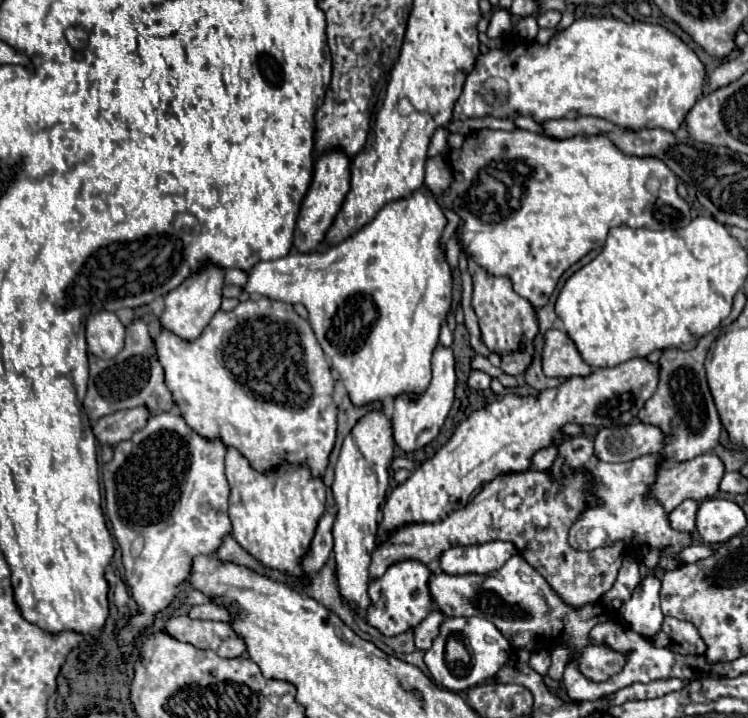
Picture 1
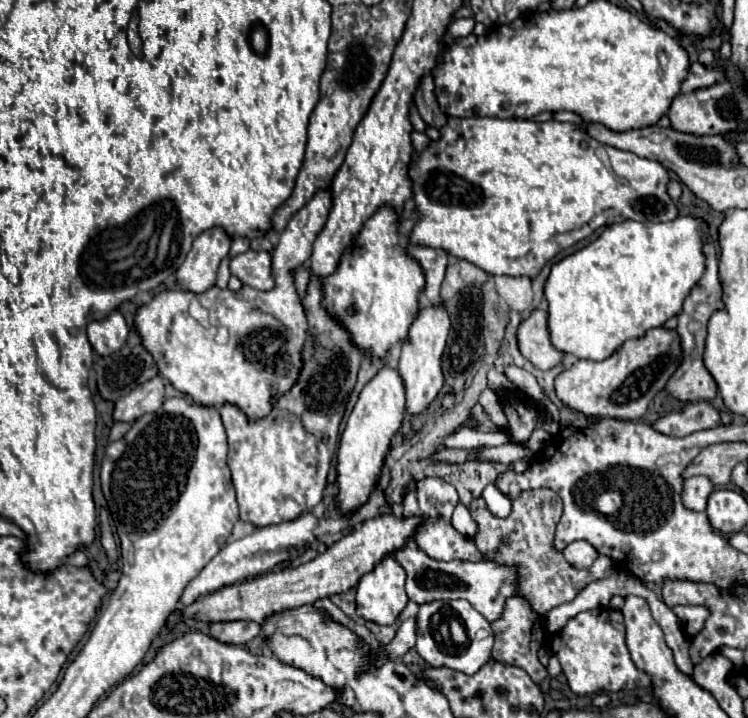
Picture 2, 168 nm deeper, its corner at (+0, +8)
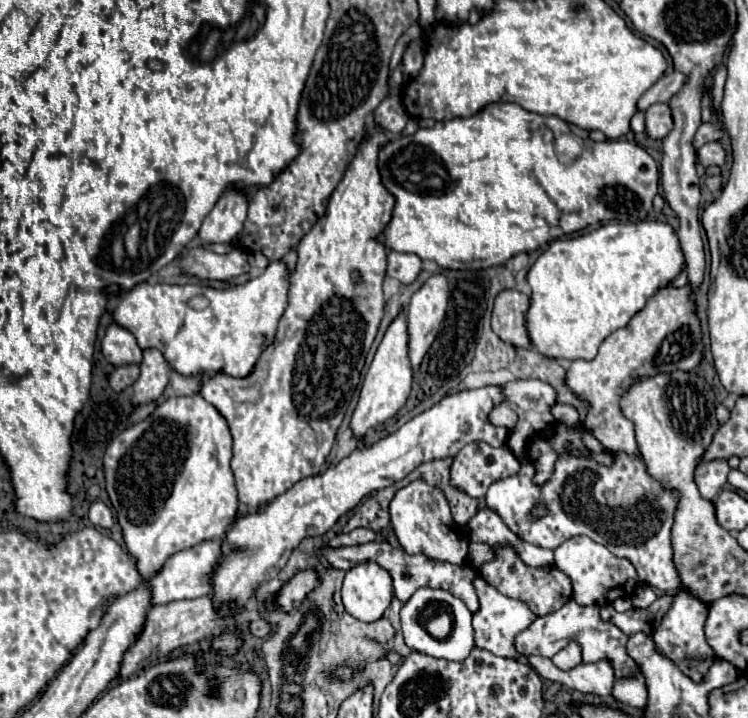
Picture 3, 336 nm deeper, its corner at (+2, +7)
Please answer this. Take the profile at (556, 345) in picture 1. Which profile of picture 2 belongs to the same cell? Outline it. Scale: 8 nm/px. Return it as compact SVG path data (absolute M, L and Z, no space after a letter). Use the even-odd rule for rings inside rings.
M536 308L518 328L518 348L536 368L550 370L562 364L564 352L554 348L548 336L548 312Z

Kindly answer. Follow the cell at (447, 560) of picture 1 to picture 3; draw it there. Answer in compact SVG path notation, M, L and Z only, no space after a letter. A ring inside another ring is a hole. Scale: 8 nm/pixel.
M422 479L396 491L394 499L390 501L390 523L398 543L410 555L422 553L430 559L448 561L454 565L464 565L468 561L468 539L464 537L464 529L454 523L444 495L426 485Z

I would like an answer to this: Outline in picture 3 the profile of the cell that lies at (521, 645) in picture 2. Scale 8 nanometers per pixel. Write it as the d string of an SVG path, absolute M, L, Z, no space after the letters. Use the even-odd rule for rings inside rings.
M480 575L474 579L474 589L478 593L478 601L480 601L480 607L478 607L478 613L474 613L474 619L472 619L472 627L474 627L474 645L480 647L480 649L486 649L494 655L500 655L500 657L512 657L516 659L518 653L514 649L514 637L516 633L524 631L534 619L536 615L528 609L526 603L518 601L518 599L510 599L502 593L498 593L492 585L488 585Z

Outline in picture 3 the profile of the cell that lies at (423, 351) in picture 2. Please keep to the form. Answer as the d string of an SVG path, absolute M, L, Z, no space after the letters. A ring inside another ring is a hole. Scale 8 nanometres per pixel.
M442 273L432 275L426 283L412 295L406 309L408 333L410 333L410 361L418 369L422 357L430 349L432 341L440 331L448 305L448 281Z

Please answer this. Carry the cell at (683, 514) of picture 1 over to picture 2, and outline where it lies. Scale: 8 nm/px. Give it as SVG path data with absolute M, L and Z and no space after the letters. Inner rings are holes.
M704 476L688 478L684 482L684 490L682 490L682 504L694 512L706 510L706 500L708 500L712 488L714 488L714 484Z

